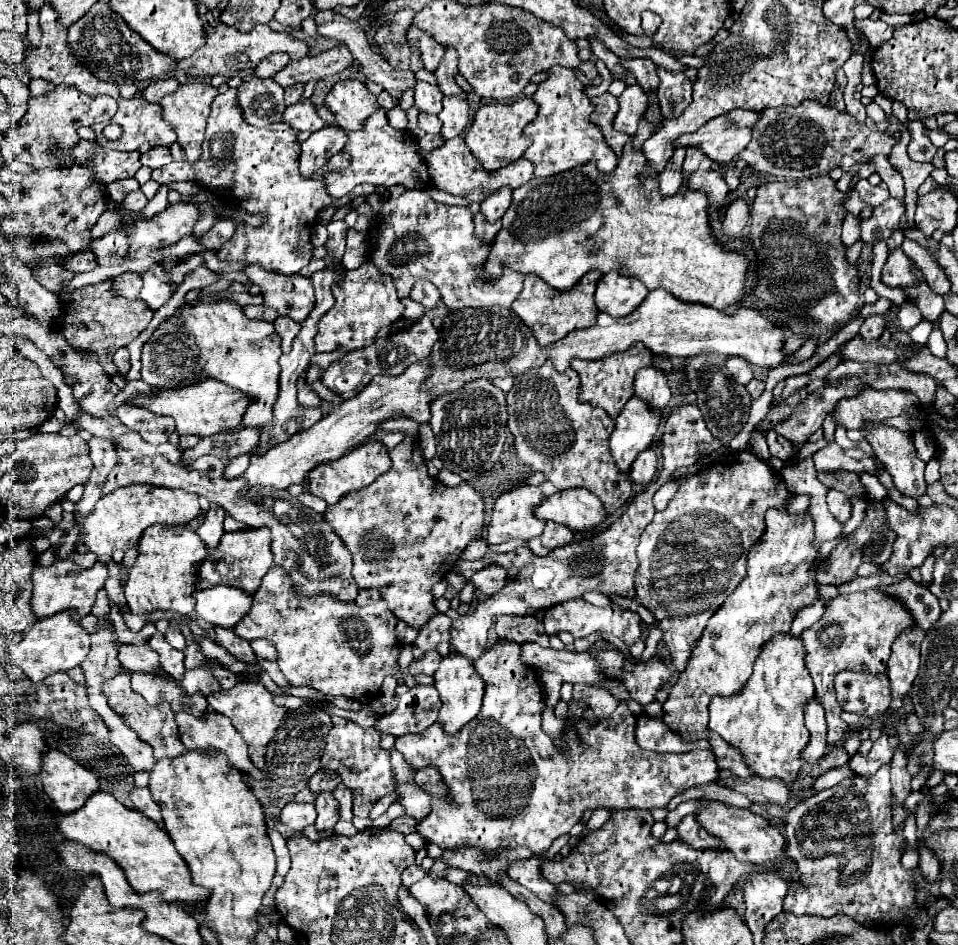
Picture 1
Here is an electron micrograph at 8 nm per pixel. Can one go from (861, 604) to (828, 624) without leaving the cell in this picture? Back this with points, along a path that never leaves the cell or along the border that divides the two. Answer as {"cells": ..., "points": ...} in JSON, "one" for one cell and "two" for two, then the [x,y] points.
{"cells":"one","points":[[841,605]]}

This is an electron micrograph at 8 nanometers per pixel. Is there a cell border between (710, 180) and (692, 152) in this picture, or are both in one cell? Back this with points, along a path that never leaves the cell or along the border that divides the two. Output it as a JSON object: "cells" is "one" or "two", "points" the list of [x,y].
{"cells":"two","points":[[688,188],[687,179],[692,172],[700,170],[708,171],[713,169]]}

